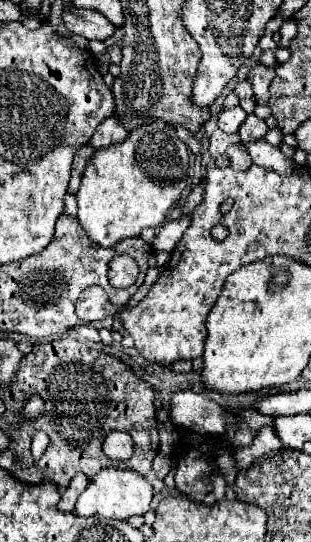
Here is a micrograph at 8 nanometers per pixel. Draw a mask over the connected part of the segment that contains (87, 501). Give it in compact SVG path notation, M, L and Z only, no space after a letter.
M104 468L96 474L96 478L88 484L88 488L80 494L76 502L74 514L78 516L96 516L96 518L108 518L108 520L128 520L130 516L146 514L152 500L152 486L136 472L130 470L114 470Z

